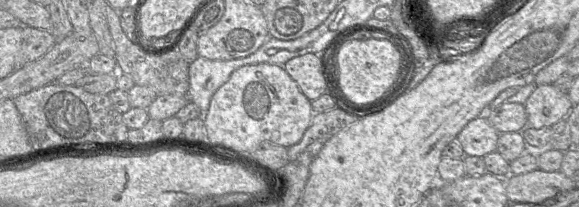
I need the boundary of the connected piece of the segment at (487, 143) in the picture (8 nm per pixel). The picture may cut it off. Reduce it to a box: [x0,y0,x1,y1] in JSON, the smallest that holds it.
[456,116,499,157]

